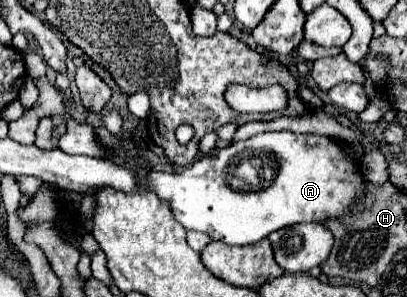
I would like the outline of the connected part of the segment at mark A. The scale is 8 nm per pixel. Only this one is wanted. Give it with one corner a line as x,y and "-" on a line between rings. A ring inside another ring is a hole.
283,130
283,132
257,134
245,142
233,142
215,154
207,154
195,160
193,166
185,168
175,176
167,172
151,172
149,186
161,196
161,200
167,200
171,204
175,220
181,222
187,230
205,232
213,240
223,240
231,246
245,246
245,244
255,244
261,238
267,238
271,232
285,226
293,226
299,222
325,222
325,218
337,218
347,214
347,206
363,194
363,174
357,162
345,158
341,148
331,138
315,136
315,134
295,134
295,132
-
259,150
271,152
275,156
277,176
273,180
273,186
259,192
231,190
223,178
223,164
227,168
235,156
247,154
247,152
259,152

